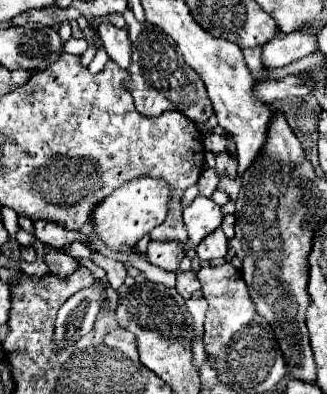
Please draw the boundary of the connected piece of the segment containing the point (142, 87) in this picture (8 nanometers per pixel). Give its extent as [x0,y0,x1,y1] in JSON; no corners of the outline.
[129,23,213,123]

